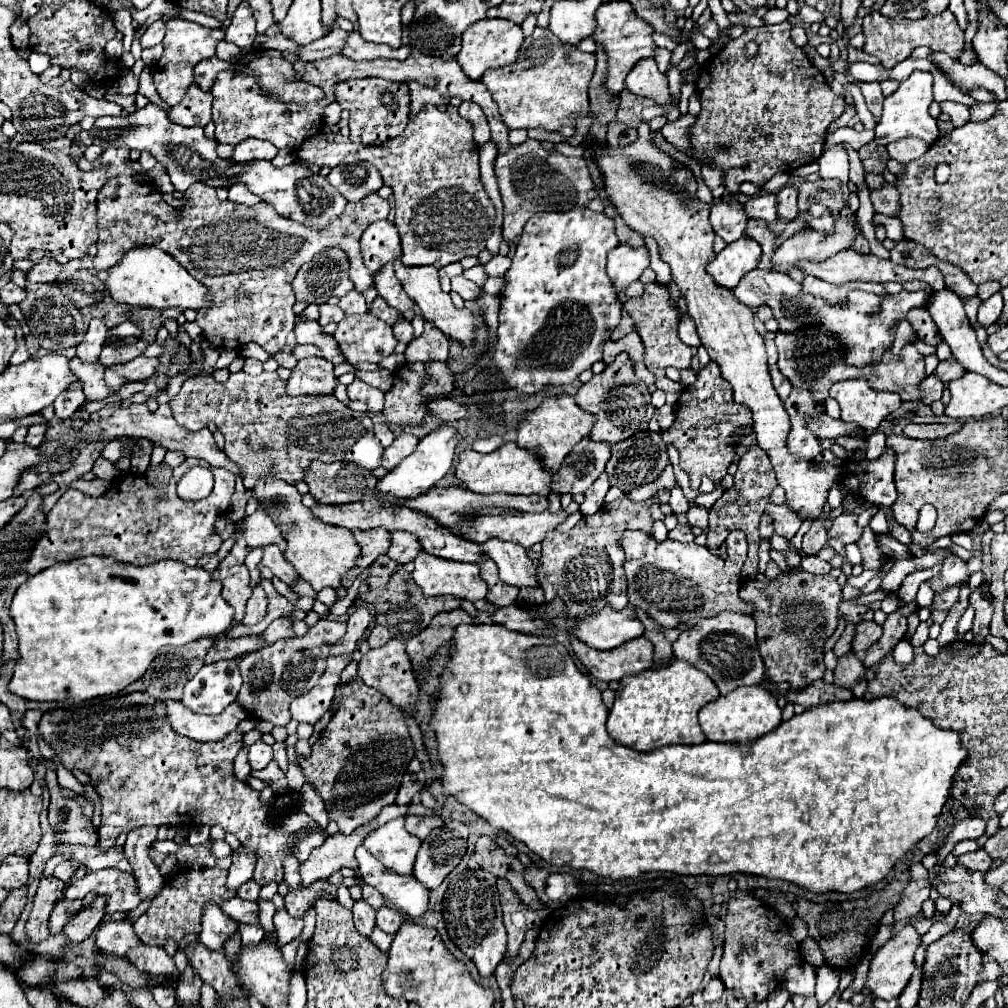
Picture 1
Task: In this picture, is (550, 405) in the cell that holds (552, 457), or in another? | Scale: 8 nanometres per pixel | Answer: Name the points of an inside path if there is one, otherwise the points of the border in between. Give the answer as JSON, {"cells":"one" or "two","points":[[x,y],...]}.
{"cells":"one","points":[[547,430]]}

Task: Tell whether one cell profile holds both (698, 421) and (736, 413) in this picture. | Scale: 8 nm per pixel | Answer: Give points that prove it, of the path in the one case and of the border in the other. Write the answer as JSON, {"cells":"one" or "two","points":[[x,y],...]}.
{"cells":"one","points":[[715,408]]}

